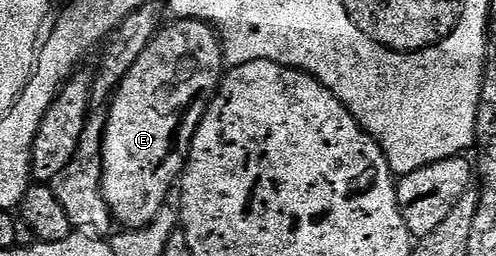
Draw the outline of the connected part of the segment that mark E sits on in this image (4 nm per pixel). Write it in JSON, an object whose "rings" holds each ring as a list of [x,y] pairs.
{"rings":[[[173,19],[156,32],[146,50],[121,80],[106,108],[108,121],[102,142],[102,194],[113,221],[121,229],[141,229],[154,222],[155,216],[169,203],[168,191],[177,187],[188,162],[188,151],[196,127],[216,95],[226,72],[220,37],[211,24],[202,20]]]}

